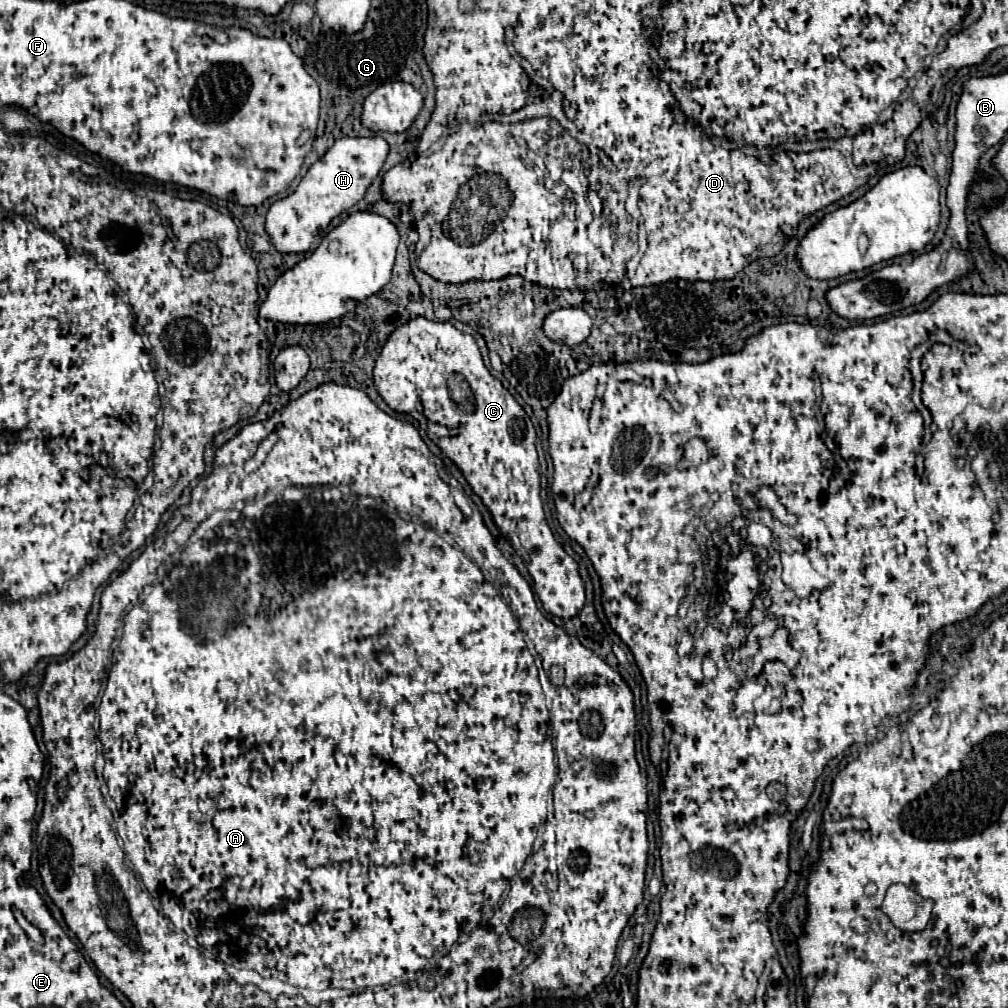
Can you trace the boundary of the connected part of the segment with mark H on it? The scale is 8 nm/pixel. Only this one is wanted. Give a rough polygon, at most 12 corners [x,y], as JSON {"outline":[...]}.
{"outline":[[341,137],[267,211],[281,253],[363,199],[385,163],[383,137]]}

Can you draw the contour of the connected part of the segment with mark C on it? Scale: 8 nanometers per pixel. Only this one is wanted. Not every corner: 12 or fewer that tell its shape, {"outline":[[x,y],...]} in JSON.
{"outline":[[417,317],[381,349],[397,413],[459,429],[453,461],[543,609],[585,605],[539,497],[535,427],[473,335]]}

